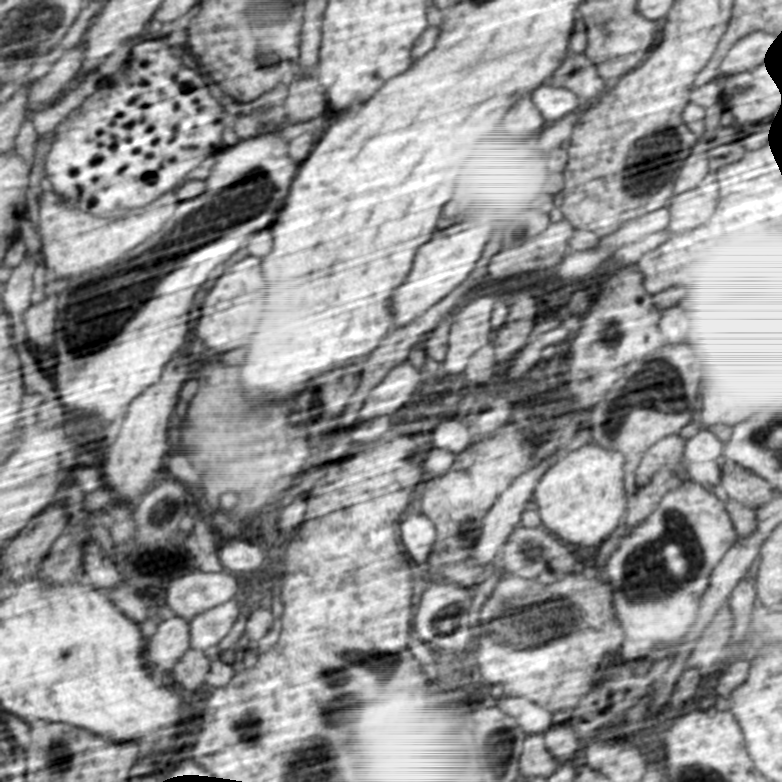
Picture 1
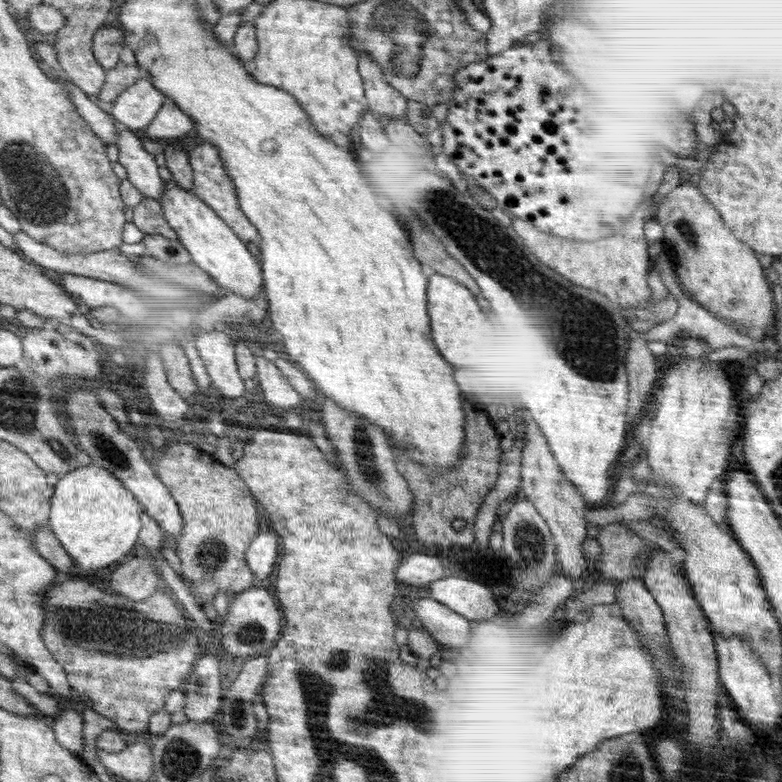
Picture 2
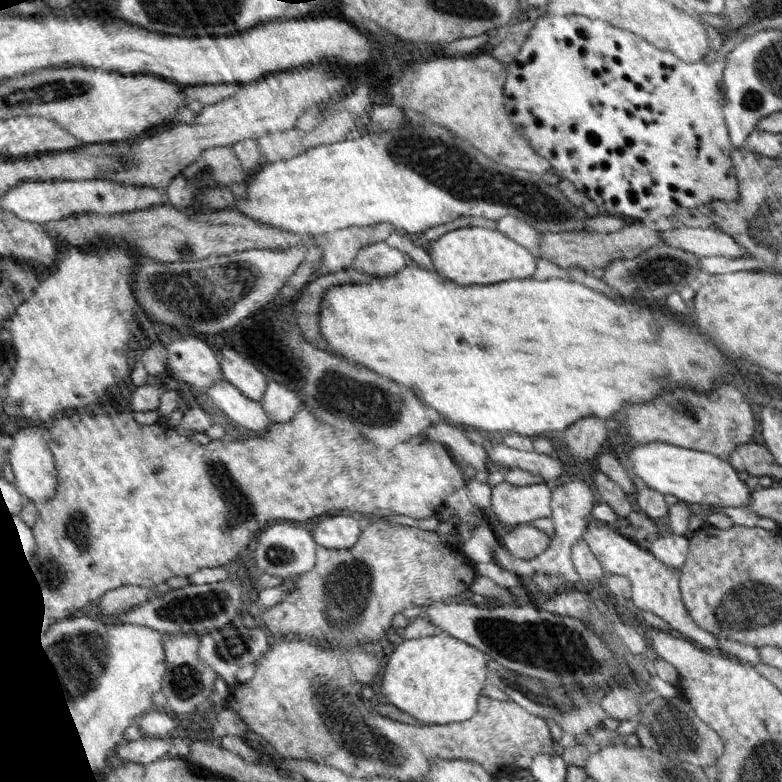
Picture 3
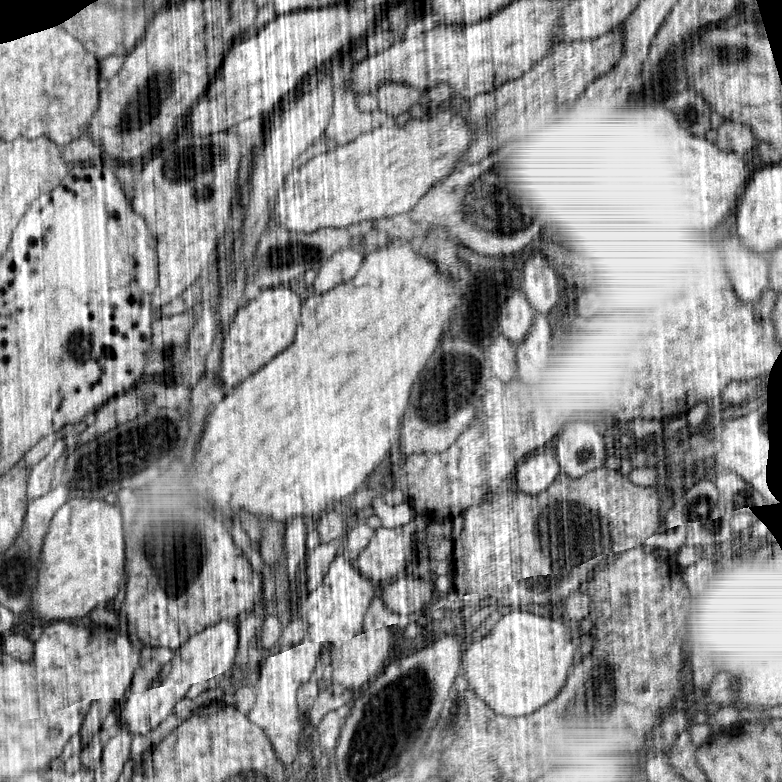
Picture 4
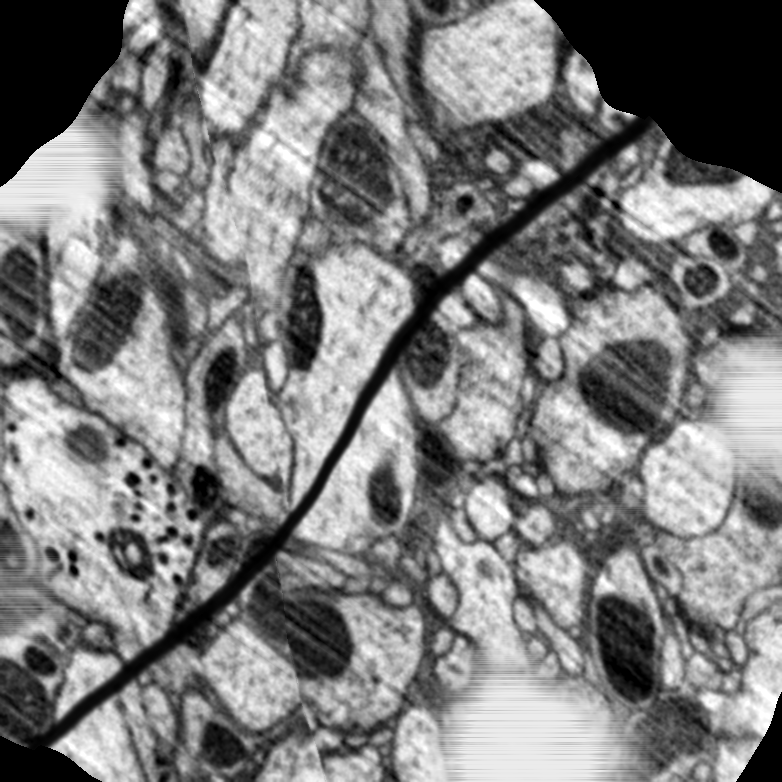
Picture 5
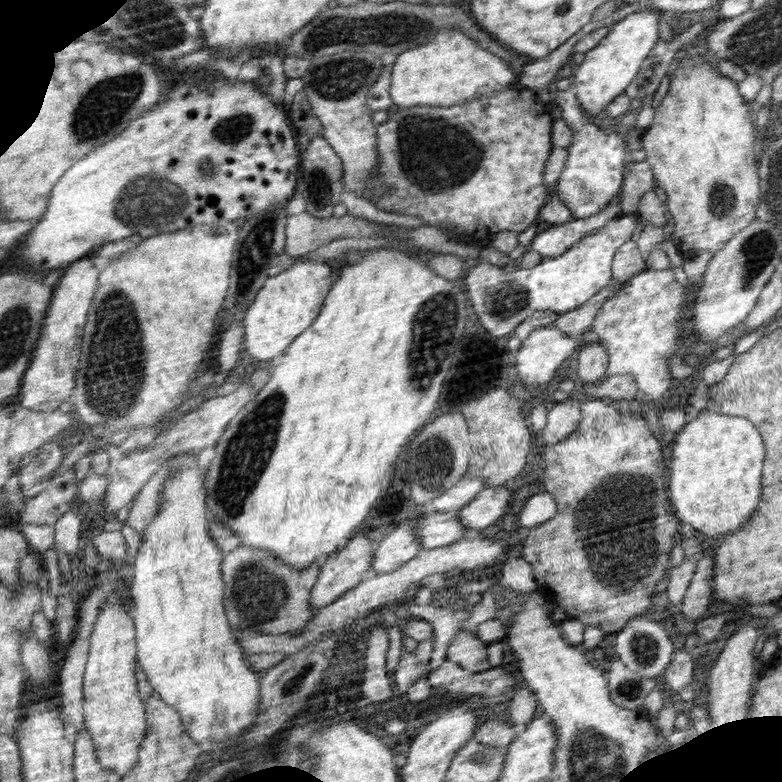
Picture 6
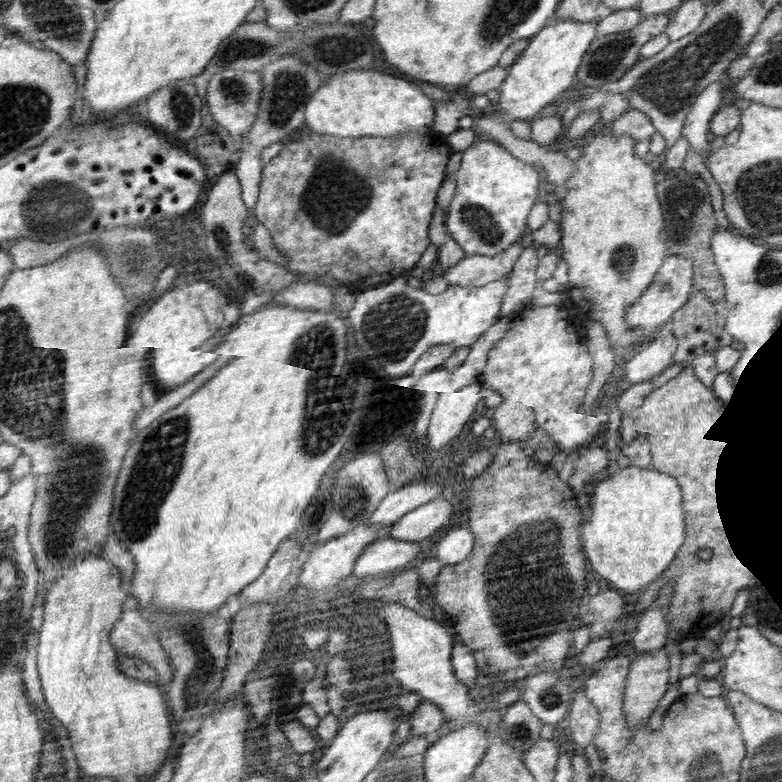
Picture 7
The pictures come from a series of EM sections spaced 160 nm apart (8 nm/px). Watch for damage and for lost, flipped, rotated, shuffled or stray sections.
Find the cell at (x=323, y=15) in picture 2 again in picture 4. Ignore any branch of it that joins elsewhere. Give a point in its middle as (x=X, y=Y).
(x=83, y=552)

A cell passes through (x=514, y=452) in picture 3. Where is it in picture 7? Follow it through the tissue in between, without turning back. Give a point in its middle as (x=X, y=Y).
(x=474, y=271)

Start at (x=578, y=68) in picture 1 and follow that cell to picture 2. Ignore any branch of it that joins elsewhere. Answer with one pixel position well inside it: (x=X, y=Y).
(x=115, y=81)

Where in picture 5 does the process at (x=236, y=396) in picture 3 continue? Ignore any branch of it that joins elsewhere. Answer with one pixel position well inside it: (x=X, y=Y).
(x=482, y=296)

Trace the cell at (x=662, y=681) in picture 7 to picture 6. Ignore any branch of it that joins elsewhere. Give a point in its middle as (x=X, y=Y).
(x=731, y=678)

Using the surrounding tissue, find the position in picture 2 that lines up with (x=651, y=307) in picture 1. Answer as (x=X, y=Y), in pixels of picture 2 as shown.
(x=29, y=316)

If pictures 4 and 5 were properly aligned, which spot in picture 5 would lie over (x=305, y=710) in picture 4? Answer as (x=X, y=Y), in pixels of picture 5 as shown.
(x=544, y=666)

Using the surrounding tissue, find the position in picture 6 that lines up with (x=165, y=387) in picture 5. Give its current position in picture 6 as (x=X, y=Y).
(x=193, y=289)

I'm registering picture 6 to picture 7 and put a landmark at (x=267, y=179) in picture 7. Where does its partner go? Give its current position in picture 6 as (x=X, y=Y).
(x=363, y=162)

